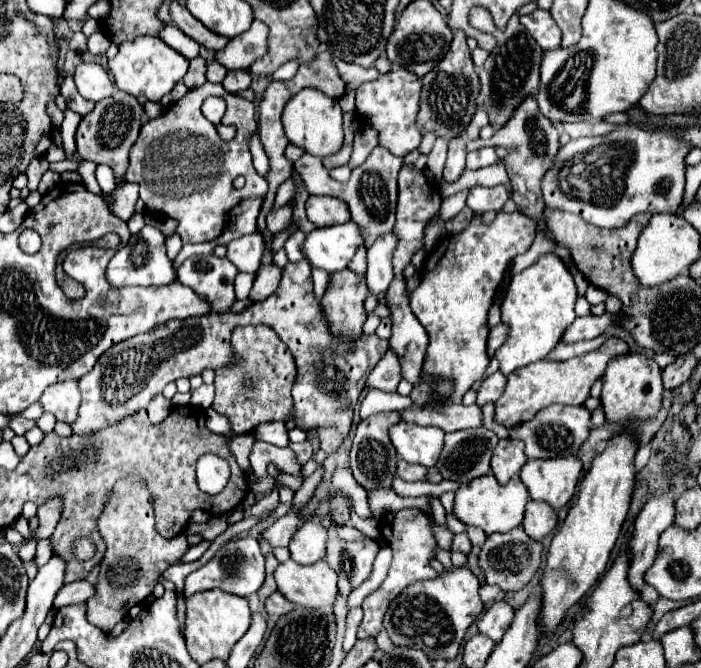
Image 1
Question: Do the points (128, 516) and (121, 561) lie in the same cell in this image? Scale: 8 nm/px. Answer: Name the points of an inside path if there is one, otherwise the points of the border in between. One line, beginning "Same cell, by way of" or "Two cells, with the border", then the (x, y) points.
Same cell, by way of (123, 539)

